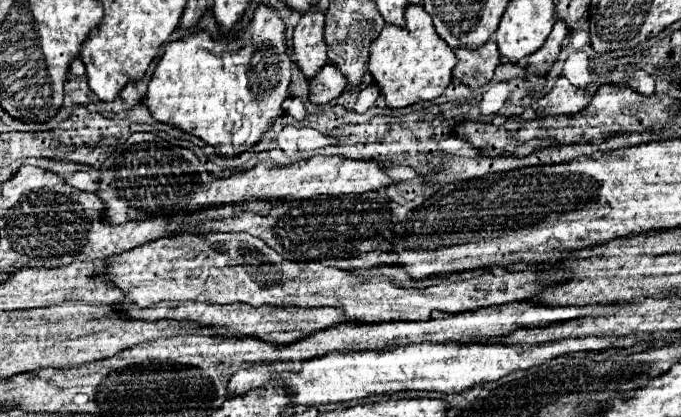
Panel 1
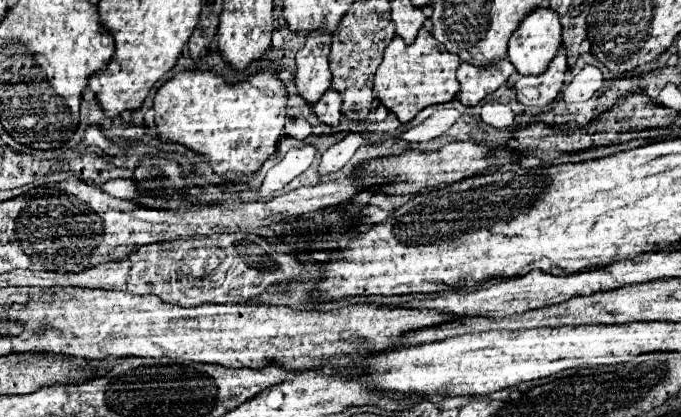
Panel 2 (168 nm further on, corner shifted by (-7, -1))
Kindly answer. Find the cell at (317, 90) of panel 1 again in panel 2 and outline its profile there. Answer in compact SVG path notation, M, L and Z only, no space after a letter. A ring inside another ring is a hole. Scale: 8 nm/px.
M327 90L317 106L313 106L313 112L323 124L337 126L341 122L341 94L335 90Z

